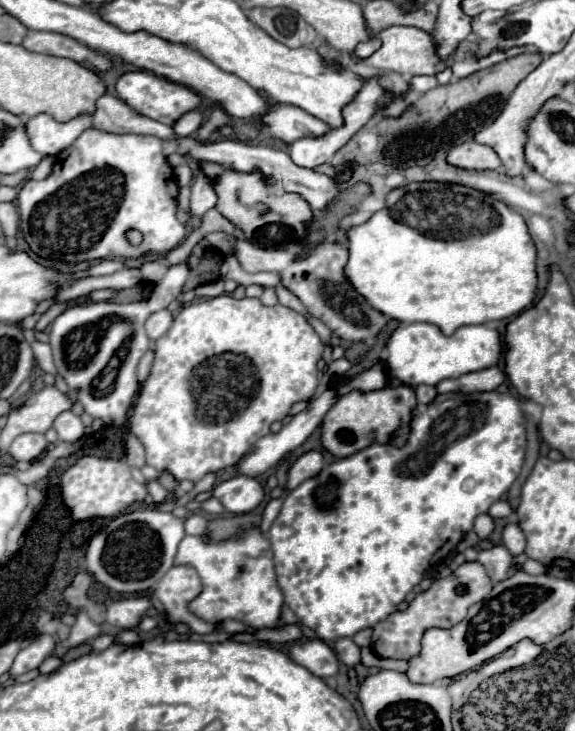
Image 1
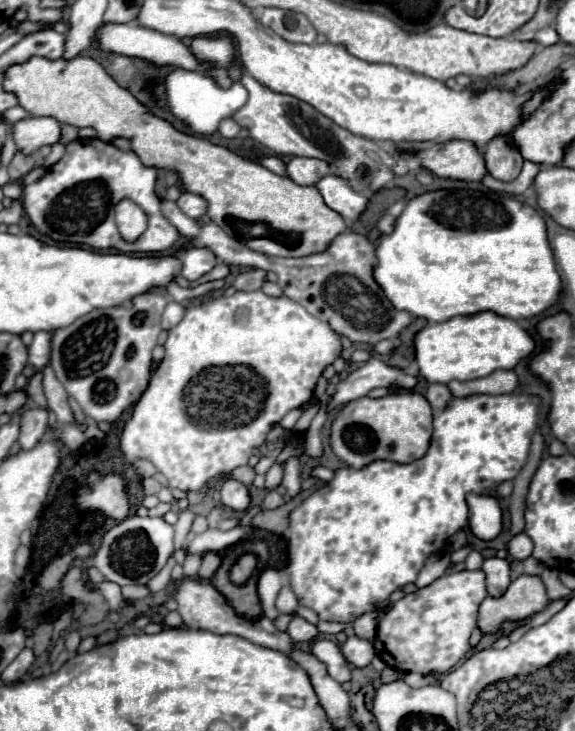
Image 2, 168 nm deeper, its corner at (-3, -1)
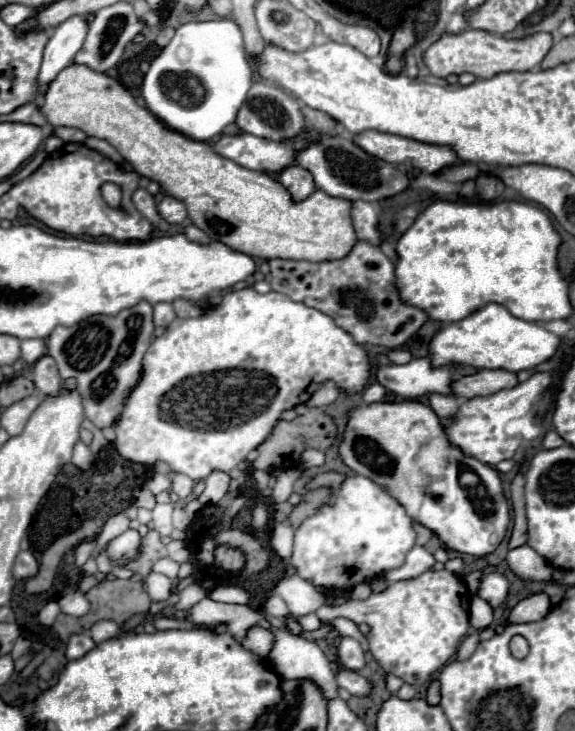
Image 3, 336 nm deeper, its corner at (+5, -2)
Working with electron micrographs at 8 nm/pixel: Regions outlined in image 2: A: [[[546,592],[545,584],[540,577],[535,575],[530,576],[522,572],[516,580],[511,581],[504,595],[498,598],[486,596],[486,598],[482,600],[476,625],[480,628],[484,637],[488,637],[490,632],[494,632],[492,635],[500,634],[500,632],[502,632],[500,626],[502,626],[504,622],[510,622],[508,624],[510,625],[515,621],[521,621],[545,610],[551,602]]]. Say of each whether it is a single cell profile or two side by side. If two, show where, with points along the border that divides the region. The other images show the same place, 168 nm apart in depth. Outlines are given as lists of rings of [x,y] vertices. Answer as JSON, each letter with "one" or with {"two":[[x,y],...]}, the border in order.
{"A":"one"}

